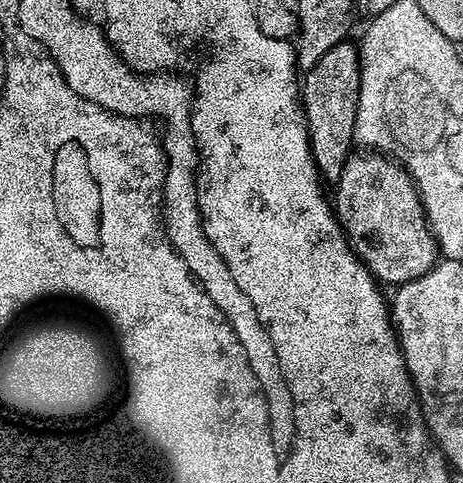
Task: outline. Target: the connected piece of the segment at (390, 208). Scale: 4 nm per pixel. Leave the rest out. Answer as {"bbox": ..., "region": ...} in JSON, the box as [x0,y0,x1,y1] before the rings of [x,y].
{"bbox":[335,150,439,286],"region":[[[357,150],[349,156],[342,168],[342,174],[335,183],[335,211],[337,221],[345,231],[353,253],[360,258],[365,269],[382,285],[400,286],[427,274],[439,259],[437,239],[429,228],[429,220],[425,217],[425,207],[421,205],[421,195],[406,168],[402,168],[396,160],[372,150]]]}

